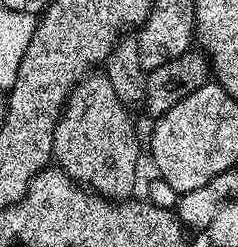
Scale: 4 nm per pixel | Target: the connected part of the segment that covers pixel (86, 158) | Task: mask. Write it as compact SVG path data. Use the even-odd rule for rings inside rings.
M96 71L84 78L73 89L64 104L64 112L54 127L54 147L52 156L55 164L77 185L110 201L131 198L136 189L136 172L140 169L140 141L136 138L136 125L132 122L129 106L123 105L110 87L110 79L103 72Z

